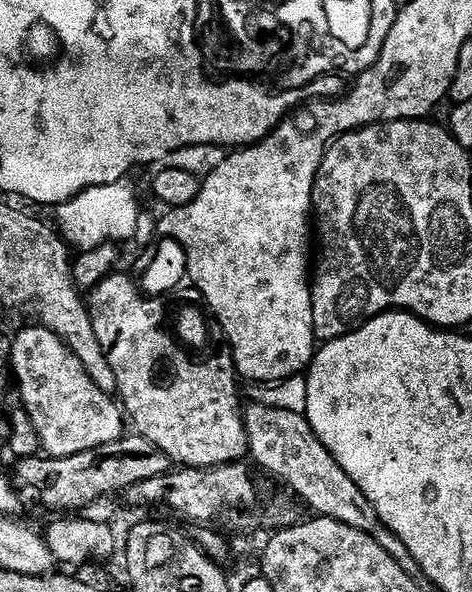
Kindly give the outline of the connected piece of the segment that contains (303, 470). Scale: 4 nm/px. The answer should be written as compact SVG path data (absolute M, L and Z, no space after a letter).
M249 403L244 406L243 416L249 440L248 456L257 460L258 470L266 469L271 476L278 477L294 493L290 493L294 498L314 509L312 512L316 516L347 523L347 527L355 527L355 531L371 535L371 539L375 539L375 543L379 543L379 547L383 547L383 551L387 551L387 555L391 555L391 559L395 559L395 563L399 563L403 571L414 575L421 573L419 563L415 563L415 555L407 551L399 535L395 535L382 523L375 507L371 507L371 499L367 499L367 495L359 491L351 475L347 475L347 471L343 471L343 467L335 463L331 451L327 451L327 447L319 443L304 413Z

